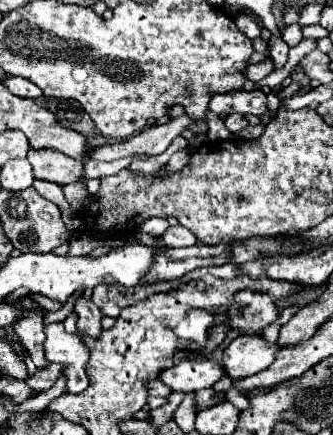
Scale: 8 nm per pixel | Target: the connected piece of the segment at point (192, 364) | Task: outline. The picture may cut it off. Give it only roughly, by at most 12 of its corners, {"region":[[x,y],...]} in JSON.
{"region":[[182,360],[158,374],[172,392],[198,392],[224,376],[212,360]]}

